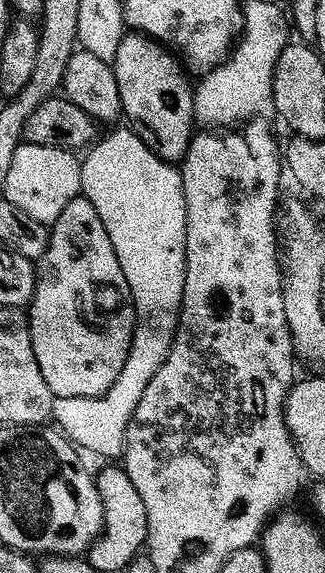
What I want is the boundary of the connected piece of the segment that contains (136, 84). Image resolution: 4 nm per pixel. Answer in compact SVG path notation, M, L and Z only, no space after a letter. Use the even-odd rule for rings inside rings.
M127 31L117 47L113 68L126 124L161 160L182 162L197 122L193 81L180 58L153 38Z

